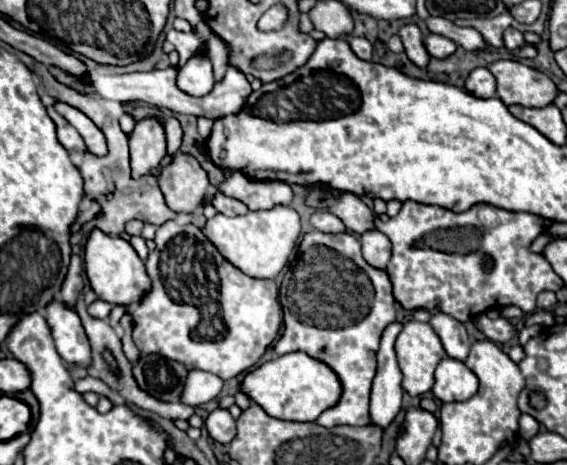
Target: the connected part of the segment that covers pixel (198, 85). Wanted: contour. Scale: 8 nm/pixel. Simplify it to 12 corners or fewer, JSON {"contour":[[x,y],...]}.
{"contour":[[207,53],[193,55],[177,75],[177,87],[193,97],[213,89]]}

